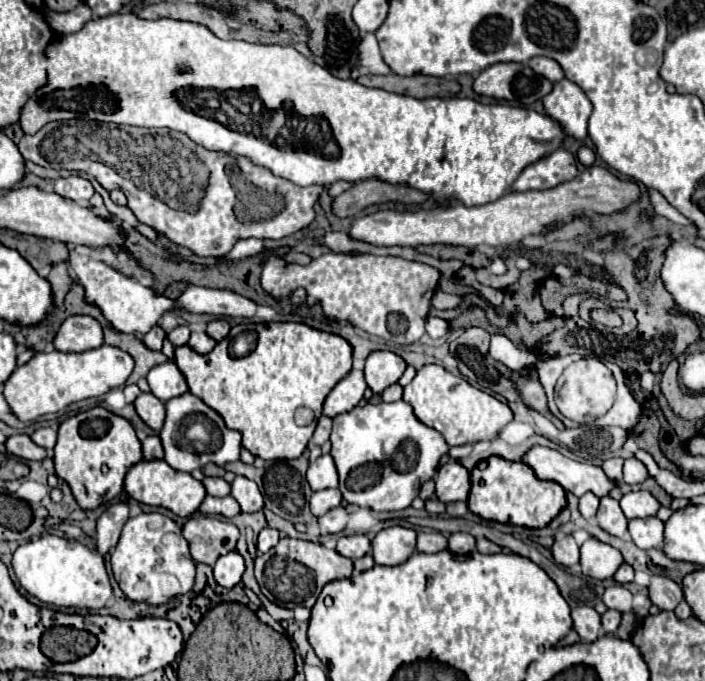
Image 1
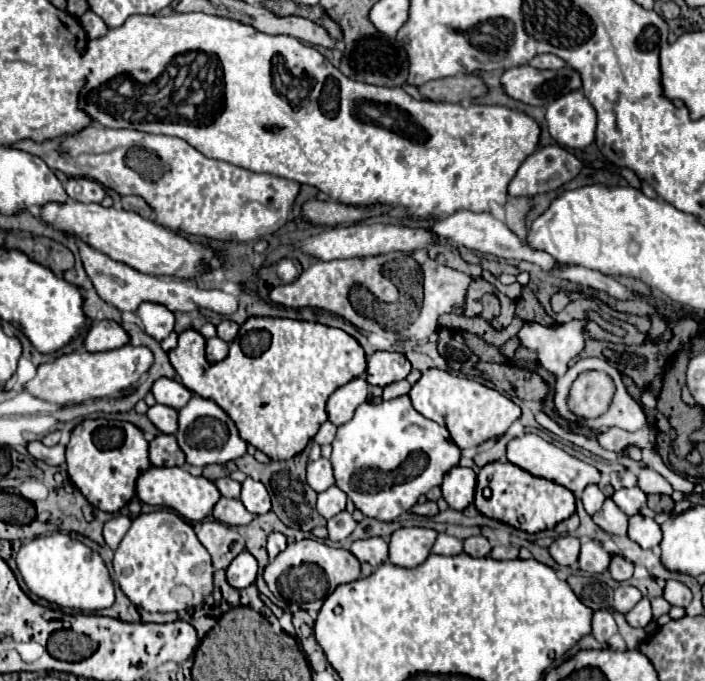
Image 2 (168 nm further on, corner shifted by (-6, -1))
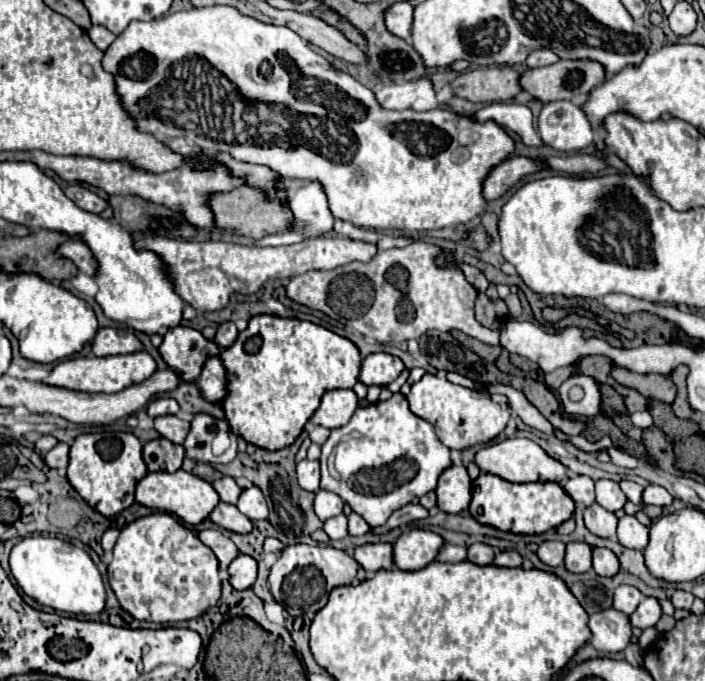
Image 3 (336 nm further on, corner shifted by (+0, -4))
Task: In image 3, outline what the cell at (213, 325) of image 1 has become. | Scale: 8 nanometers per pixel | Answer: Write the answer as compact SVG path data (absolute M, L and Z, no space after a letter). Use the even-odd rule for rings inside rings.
M221 323L219 327L217 327L217 335L215 335L215 343L217 343L217 347L219 349L225 349L225 347L229 347L229 345L233 345L233 341L237 339L237 327L233 325L233 323Z

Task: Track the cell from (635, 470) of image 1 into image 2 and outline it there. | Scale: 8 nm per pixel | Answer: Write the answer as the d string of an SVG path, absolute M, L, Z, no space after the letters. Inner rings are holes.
M643 468L639 474L639 488L645 494L671 494L671 484L653 468Z

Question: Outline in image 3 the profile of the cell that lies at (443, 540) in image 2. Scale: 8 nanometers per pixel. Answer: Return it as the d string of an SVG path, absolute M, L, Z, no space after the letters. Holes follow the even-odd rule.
M445 543L437 555L437 561L447 561L447 563L459 563L465 559L467 559L467 549L449 543Z

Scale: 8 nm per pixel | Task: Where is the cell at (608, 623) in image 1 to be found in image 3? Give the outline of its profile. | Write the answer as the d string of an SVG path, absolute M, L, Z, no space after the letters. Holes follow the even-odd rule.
M645 597L639 607L629 615L629 621L633 627L645 629L645 627L653 627L661 617L661 607L657 603L657 599L653 597Z

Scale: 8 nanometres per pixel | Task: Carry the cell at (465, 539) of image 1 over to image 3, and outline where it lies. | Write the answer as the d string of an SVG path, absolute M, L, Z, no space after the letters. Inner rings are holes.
M473 543L469 549L467 549L467 559L475 565L489 565L493 561L493 549L485 543Z

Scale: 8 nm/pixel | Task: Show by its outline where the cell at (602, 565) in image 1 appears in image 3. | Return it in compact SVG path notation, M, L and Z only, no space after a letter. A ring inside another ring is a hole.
M567 543L565 567L571 573L587 573L593 565L591 547L587 543Z

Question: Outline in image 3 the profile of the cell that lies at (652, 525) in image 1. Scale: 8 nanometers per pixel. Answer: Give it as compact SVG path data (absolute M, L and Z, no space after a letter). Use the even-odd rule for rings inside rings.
M625 515L619 519L617 537L623 547L645 549L649 543L649 529L645 525L641 525L633 515Z

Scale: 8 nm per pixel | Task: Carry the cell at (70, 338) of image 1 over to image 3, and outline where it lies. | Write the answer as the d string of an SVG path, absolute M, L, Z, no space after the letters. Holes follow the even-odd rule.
M101 327L91 341L91 349L97 357L125 355L125 353L141 351L141 341L133 335L131 329Z

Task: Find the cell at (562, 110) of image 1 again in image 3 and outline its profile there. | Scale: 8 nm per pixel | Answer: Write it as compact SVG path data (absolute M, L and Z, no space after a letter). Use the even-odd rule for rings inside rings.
M571 101L543 105L537 127L543 143L563 153L583 151L593 143L593 127L587 115Z

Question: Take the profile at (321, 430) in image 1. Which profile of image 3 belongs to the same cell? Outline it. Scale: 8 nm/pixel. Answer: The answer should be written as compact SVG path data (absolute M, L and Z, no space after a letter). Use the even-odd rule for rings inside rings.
M309 427L309 439L317 445L323 445L329 439L329 429L327 427Z

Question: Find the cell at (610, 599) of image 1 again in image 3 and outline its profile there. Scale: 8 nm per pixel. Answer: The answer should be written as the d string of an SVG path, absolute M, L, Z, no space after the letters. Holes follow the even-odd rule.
M619 585L613 595L613 609L621 611L623 615L631 615L637 609L637 605L641 603L641 599L643 595L639 589L631 585Z

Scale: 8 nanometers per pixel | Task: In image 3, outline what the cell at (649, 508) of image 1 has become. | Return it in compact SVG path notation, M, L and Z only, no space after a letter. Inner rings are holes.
M597 481L595 493L597 493L597 503L607 511L619 511L627 503L627 497L619 489L617 481Z

